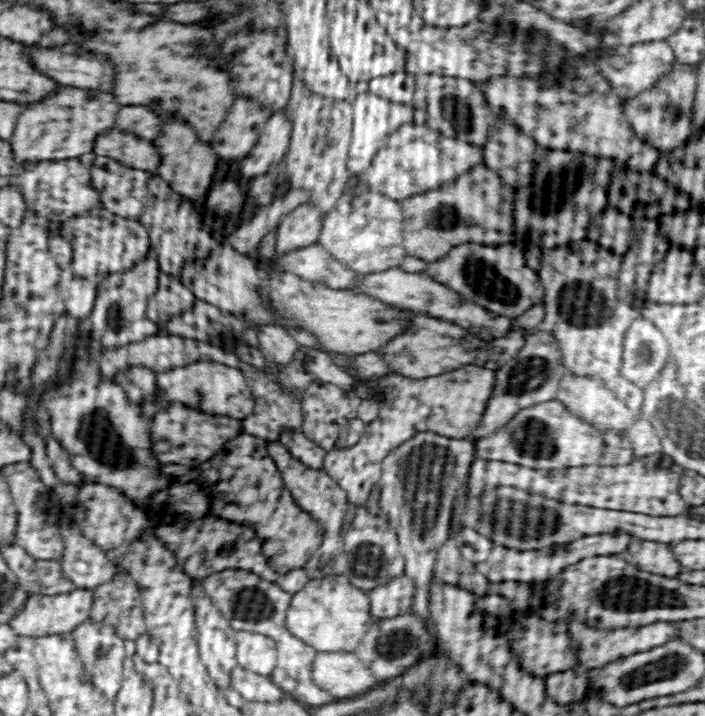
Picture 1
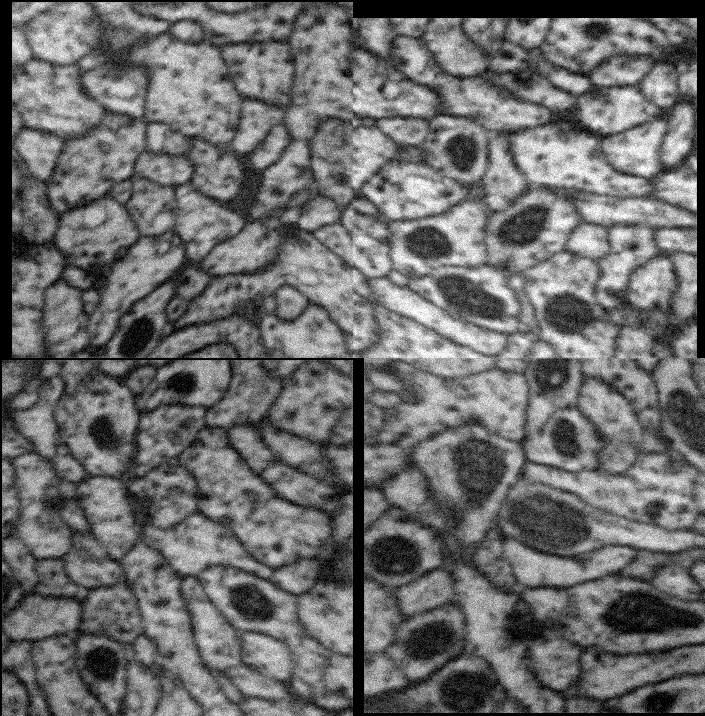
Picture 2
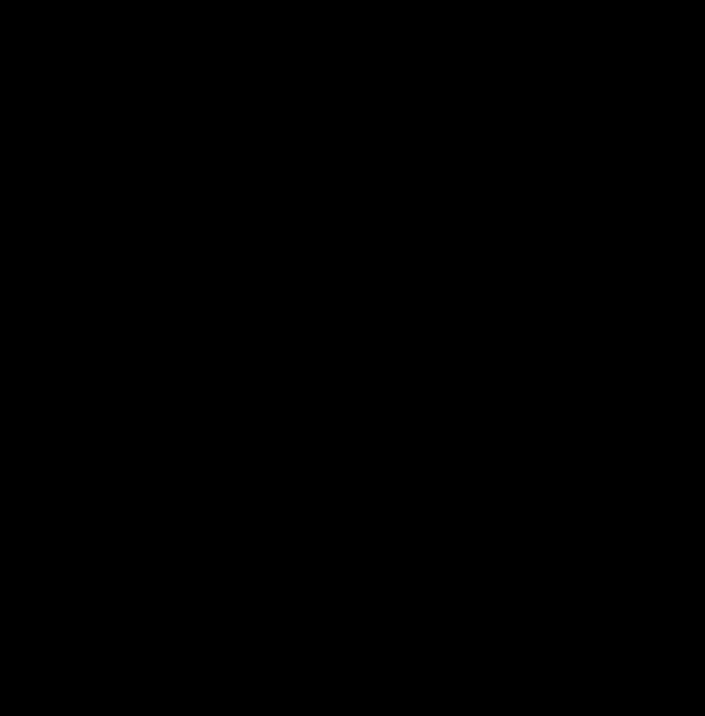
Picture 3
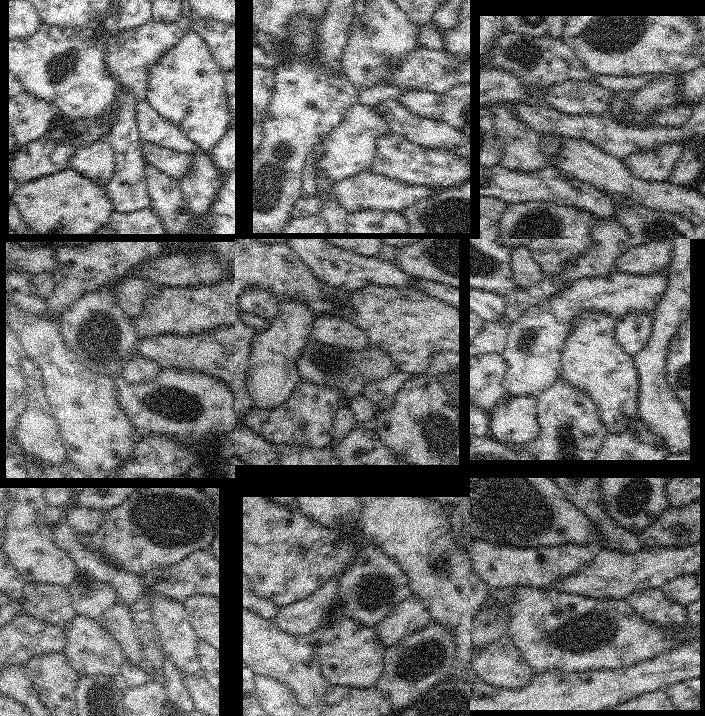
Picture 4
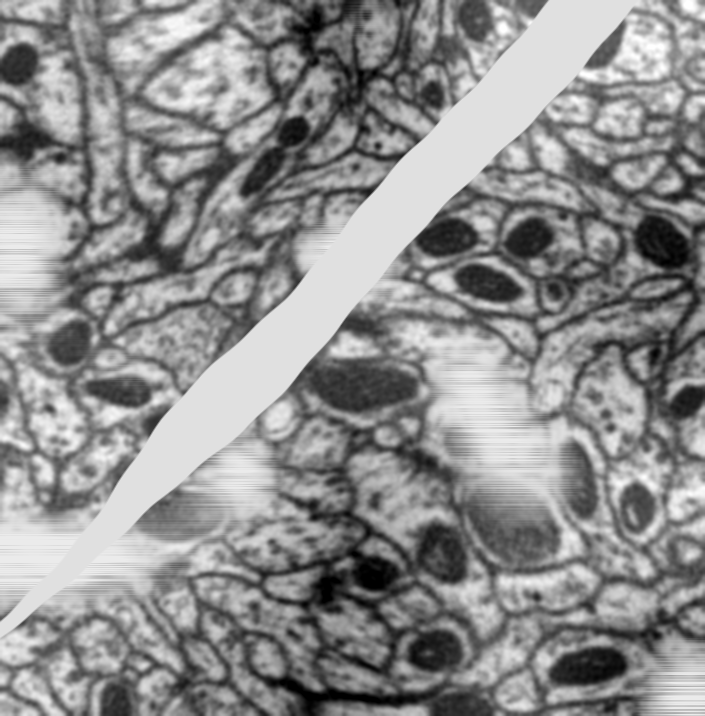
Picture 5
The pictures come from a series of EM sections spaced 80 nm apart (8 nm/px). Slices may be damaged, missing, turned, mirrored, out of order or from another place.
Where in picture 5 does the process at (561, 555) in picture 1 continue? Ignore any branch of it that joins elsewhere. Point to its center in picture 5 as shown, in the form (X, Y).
(560, 590)

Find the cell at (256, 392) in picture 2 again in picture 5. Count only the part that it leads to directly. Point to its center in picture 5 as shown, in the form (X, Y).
(190, 339)

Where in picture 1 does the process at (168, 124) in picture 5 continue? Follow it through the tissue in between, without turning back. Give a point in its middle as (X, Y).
(134, 120)

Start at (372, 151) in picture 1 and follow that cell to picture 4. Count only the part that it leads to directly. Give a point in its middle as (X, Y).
(350, 148)

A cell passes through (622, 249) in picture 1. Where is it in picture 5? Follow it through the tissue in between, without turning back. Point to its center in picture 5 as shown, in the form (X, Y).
(602, 243)

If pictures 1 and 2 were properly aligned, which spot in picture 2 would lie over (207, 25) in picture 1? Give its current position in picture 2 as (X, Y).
(213, 43)

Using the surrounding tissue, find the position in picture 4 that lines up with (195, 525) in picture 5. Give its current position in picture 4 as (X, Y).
(186, 532)

